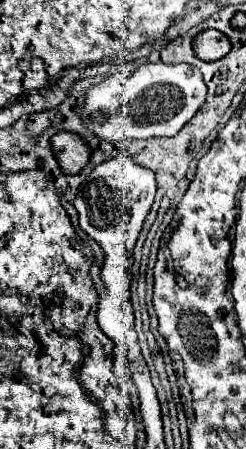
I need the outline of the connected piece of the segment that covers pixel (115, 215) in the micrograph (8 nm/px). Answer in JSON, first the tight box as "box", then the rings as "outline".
{"box":[73,150,155,298],"outline":[[[123,150],[115,158],[95,166],[75,196],[73,204],[79,212],[79,226],[103,248],[105,260],[101,266],[101,278],[109,278],[109,294],[115,298],[131,298],[131,254],[145,216],[153,206],[153,198],[155,174],[135,164]]]}

